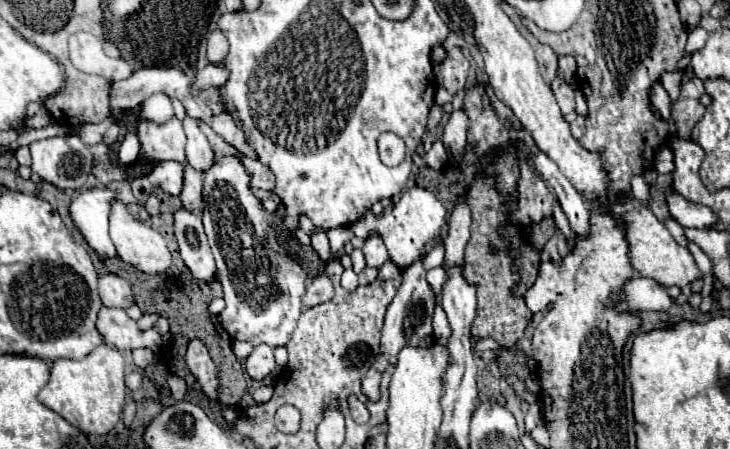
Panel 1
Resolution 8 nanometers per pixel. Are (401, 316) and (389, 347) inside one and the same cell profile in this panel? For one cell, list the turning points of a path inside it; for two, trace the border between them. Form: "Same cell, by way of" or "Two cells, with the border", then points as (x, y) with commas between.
Same cell, by way of (394, 331)

